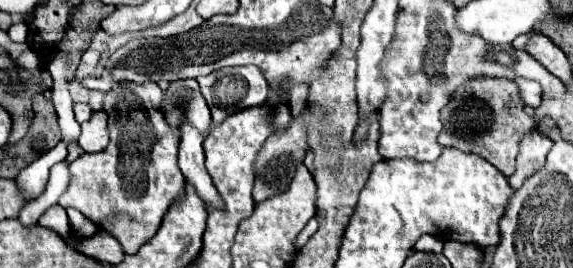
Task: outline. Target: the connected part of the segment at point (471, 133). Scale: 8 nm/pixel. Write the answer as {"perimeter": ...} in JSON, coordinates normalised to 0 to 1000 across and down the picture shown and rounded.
{"perimeter":[[[832,284],[801,321],[777,403],[770,403],[773,485],[763,515],[770,545],[791,545],[808,567],[829,567],[853,597],[881,657],[899,642],[899,582],[906,522],[927,478],[930,448],[913,418],[902,321],[892,299]]]}

